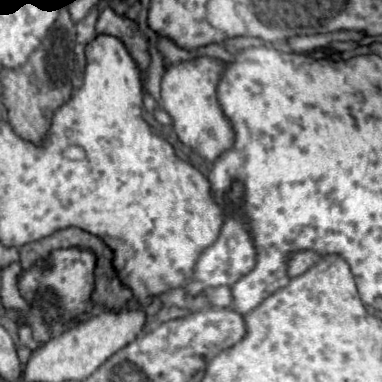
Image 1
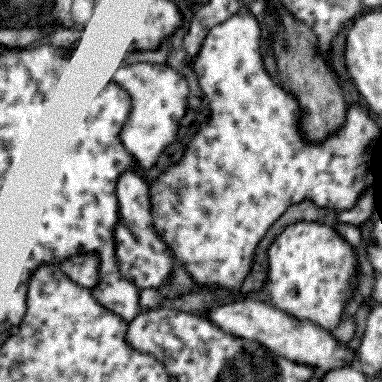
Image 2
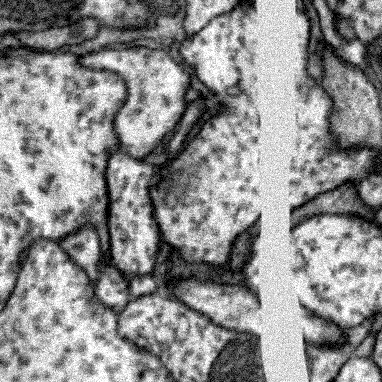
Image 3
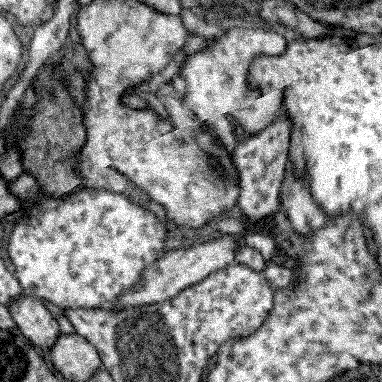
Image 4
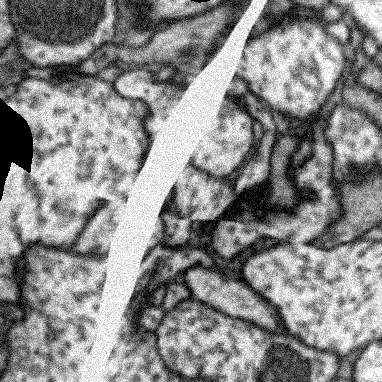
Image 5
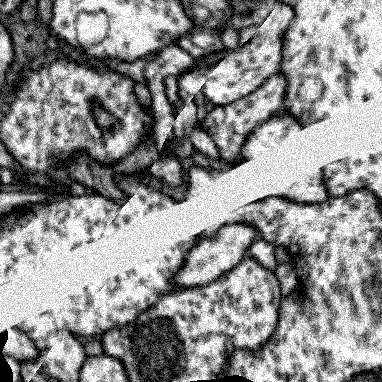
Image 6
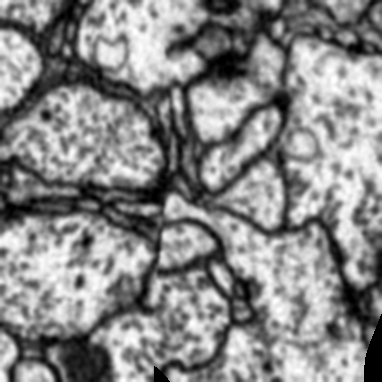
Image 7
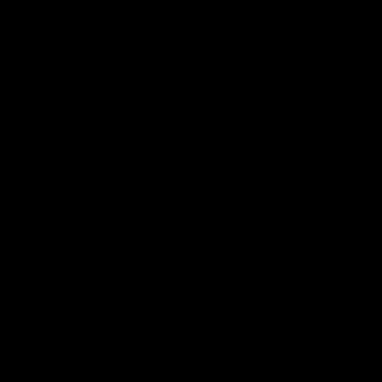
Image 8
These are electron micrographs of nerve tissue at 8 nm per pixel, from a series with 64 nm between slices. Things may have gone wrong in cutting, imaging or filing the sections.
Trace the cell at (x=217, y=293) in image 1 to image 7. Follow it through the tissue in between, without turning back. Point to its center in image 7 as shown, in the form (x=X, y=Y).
(x=218, y=269)

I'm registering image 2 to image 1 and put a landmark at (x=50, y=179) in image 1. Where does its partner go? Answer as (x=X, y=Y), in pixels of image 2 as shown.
(x=314, y=163)

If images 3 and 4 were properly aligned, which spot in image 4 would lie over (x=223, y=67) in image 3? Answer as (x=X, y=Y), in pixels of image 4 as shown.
(x=135, y=56)

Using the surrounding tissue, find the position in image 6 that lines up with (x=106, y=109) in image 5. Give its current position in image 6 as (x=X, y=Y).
(x=309, y=28)

